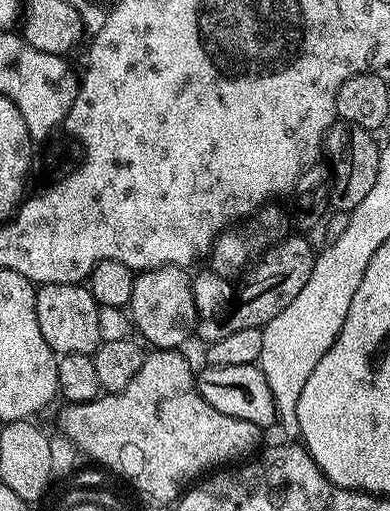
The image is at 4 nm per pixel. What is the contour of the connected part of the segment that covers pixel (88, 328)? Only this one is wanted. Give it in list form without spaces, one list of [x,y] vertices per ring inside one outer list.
[[[44,283],[35,290],[34,300],[40,333],[44,333],[44,341],[48,341],[55,356],[72,353],[93,355],[102,346],[99,305],[92,297],[89,286],[77,283]]]

